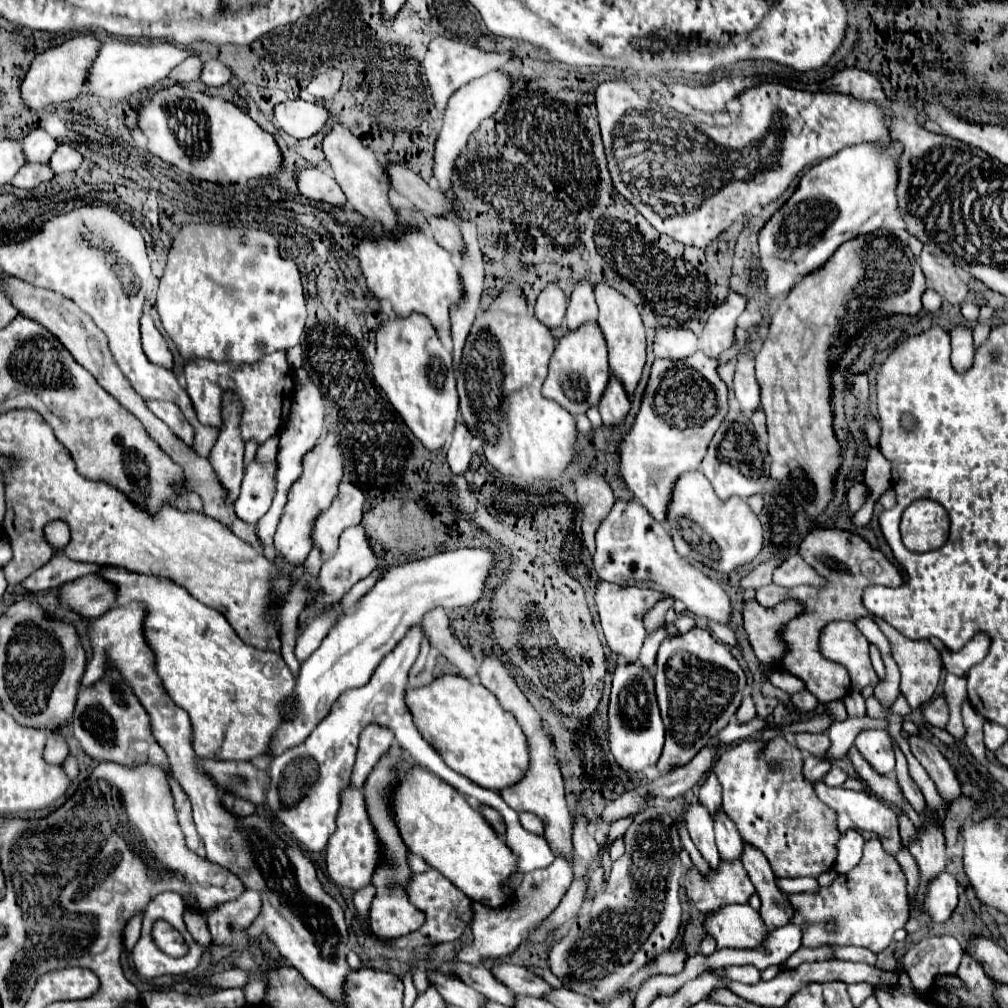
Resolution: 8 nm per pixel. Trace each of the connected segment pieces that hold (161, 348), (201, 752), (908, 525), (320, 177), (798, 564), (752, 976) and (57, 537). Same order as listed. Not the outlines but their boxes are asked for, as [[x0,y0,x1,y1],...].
[[140,315,174,369],[96,565,294,761],[900,499,950,551],[298,169,346,209],[774,555,826,587],[718,965,760,983],[46,521,70,547]]

